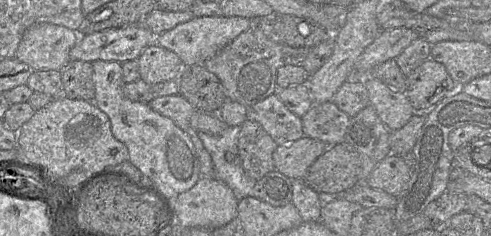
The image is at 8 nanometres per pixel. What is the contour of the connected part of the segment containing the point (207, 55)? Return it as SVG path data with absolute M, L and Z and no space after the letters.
M202 16L178 24L160 34L157 44L175 52L184 66L202 64L214 57L221 49L232 42L239 34L251 27L251 20L238 16Z

